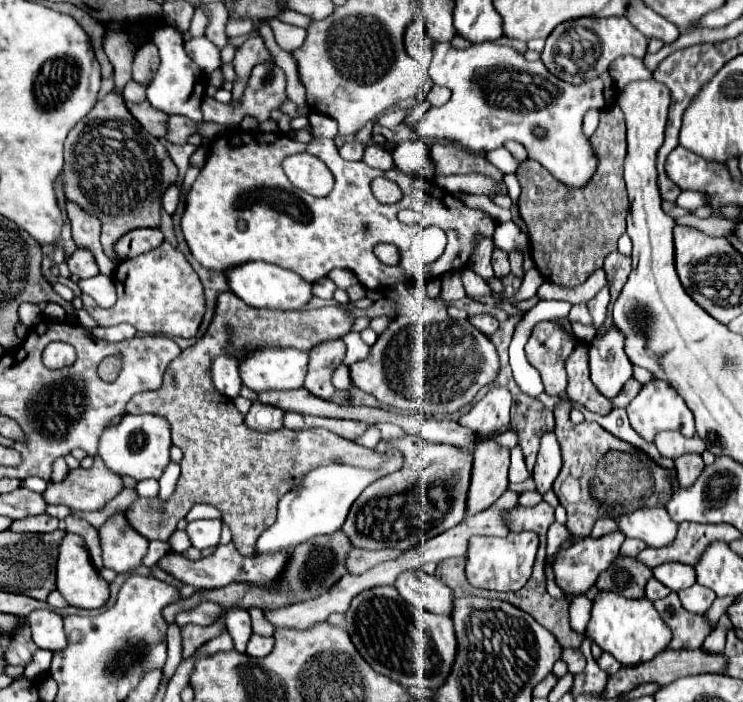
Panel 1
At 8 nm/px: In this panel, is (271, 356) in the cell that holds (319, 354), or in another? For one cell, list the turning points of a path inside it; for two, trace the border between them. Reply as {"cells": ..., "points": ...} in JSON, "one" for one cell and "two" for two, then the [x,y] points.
{"cells":"two","points":[[303,386],[303,380],[306,378],[307,373],[307,352]]}

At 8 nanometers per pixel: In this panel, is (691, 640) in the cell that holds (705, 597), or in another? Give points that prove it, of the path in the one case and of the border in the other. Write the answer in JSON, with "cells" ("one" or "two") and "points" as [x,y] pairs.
{"cells":"two","points":[[677,592],[681,604],[688,611],[697,614],[705,614]]}

